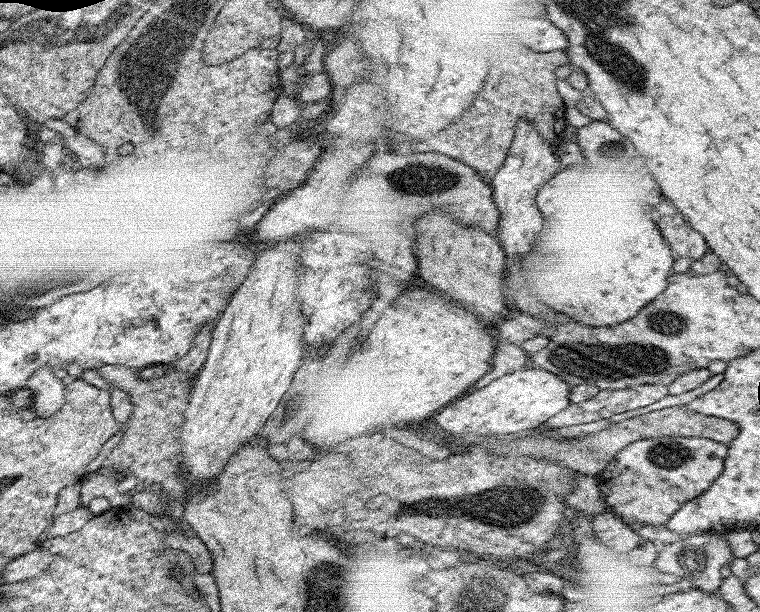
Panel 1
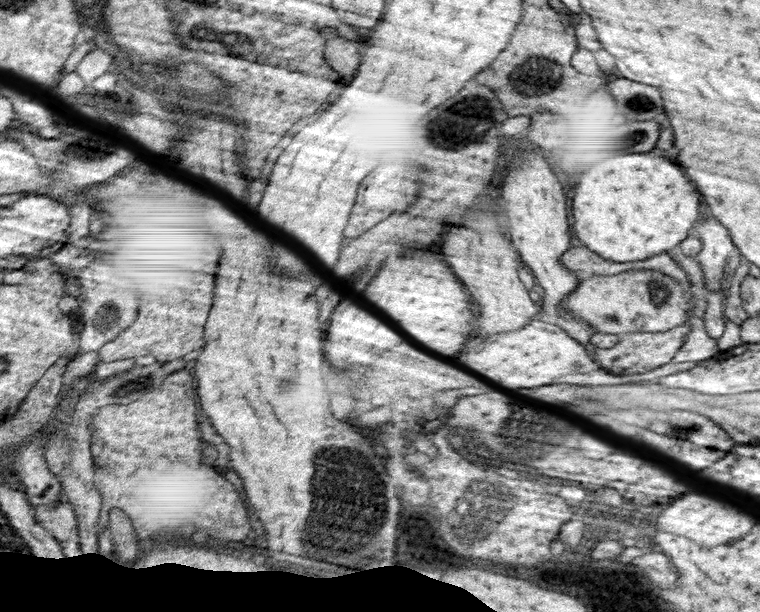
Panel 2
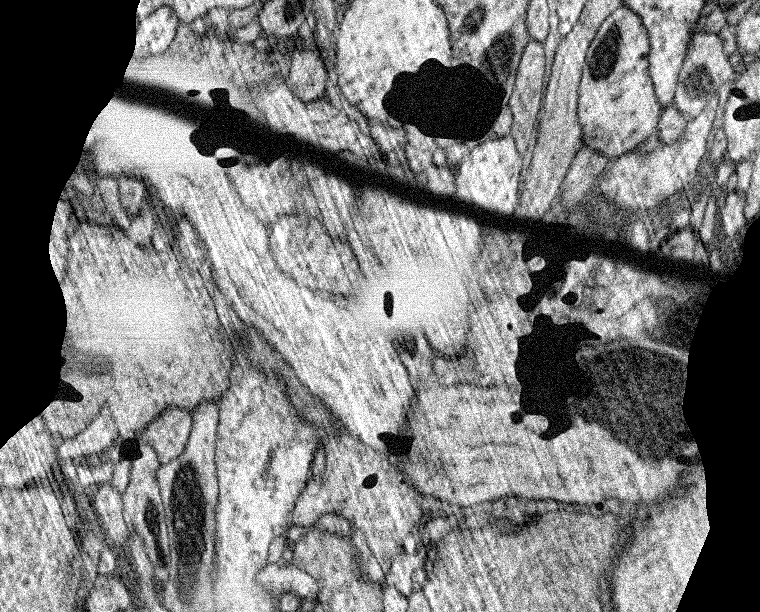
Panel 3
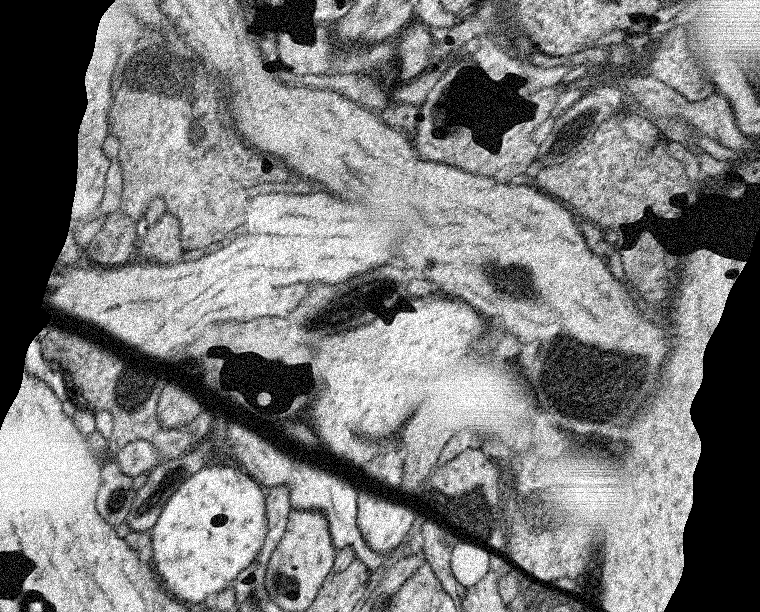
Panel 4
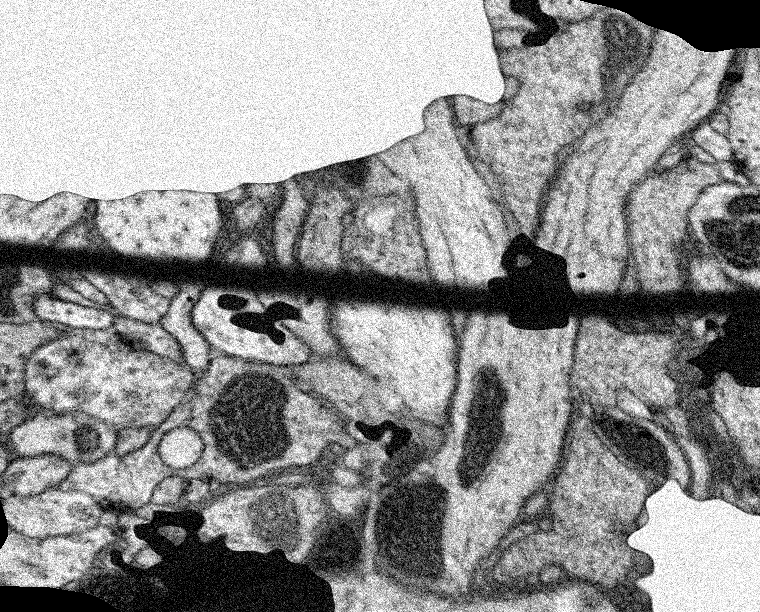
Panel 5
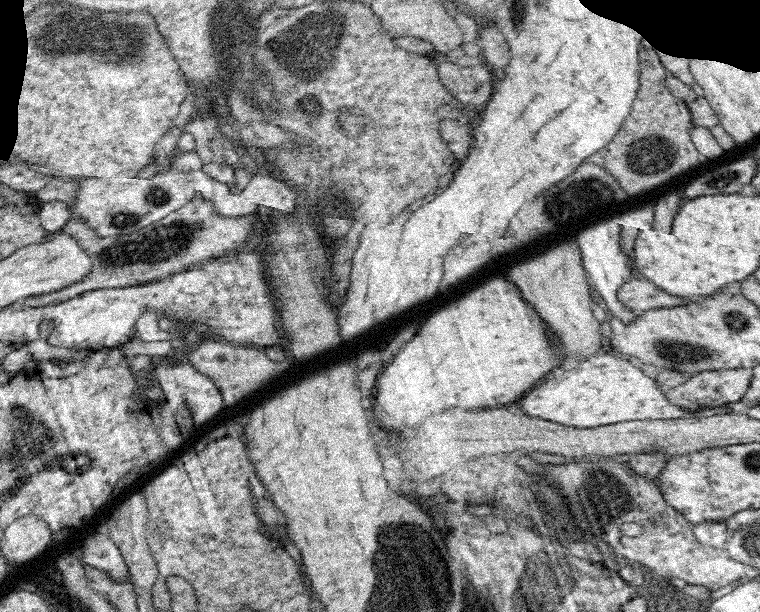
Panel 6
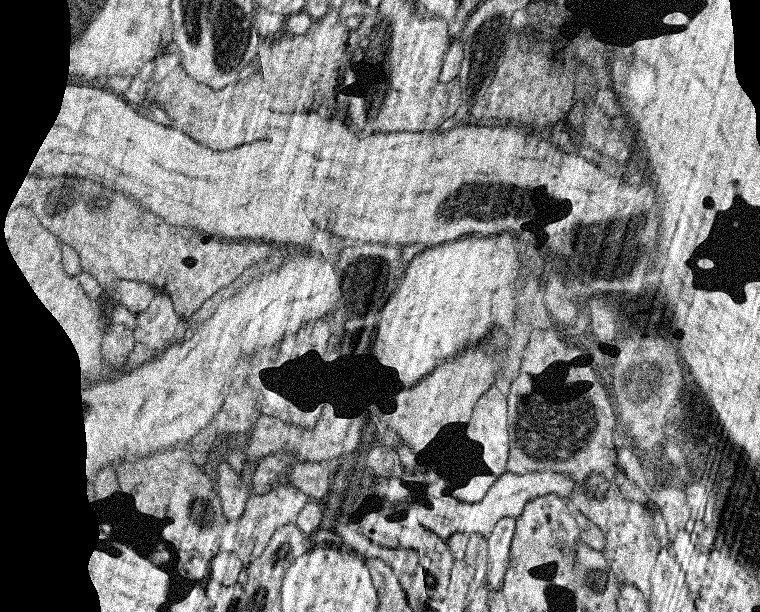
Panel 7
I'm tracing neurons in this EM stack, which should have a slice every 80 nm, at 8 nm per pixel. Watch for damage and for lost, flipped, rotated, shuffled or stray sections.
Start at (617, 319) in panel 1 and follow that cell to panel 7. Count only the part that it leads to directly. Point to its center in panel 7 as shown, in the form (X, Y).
(330, 603)

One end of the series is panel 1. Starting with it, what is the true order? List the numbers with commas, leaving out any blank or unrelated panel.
1, 3, 6, 2, 4, 5, 7

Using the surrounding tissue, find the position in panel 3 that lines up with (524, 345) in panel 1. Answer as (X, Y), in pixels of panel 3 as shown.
(435, 165)

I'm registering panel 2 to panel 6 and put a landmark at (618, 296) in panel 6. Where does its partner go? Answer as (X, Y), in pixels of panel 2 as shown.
(548, 265)

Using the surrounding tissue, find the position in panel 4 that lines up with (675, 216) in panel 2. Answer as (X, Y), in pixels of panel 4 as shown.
(204, 574)

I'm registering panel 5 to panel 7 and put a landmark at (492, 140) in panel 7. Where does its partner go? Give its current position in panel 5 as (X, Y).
(541, 430)

